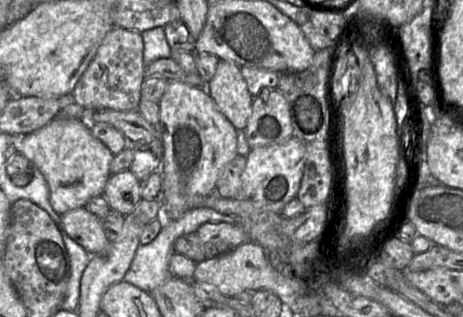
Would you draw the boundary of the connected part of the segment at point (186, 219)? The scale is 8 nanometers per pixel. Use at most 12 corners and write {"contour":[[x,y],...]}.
{"contour":[[211,208],[164,220],[158,236],[140,244],[124,281],[152,293],[172,277],[178,237],[207,222],[240,224]]}

